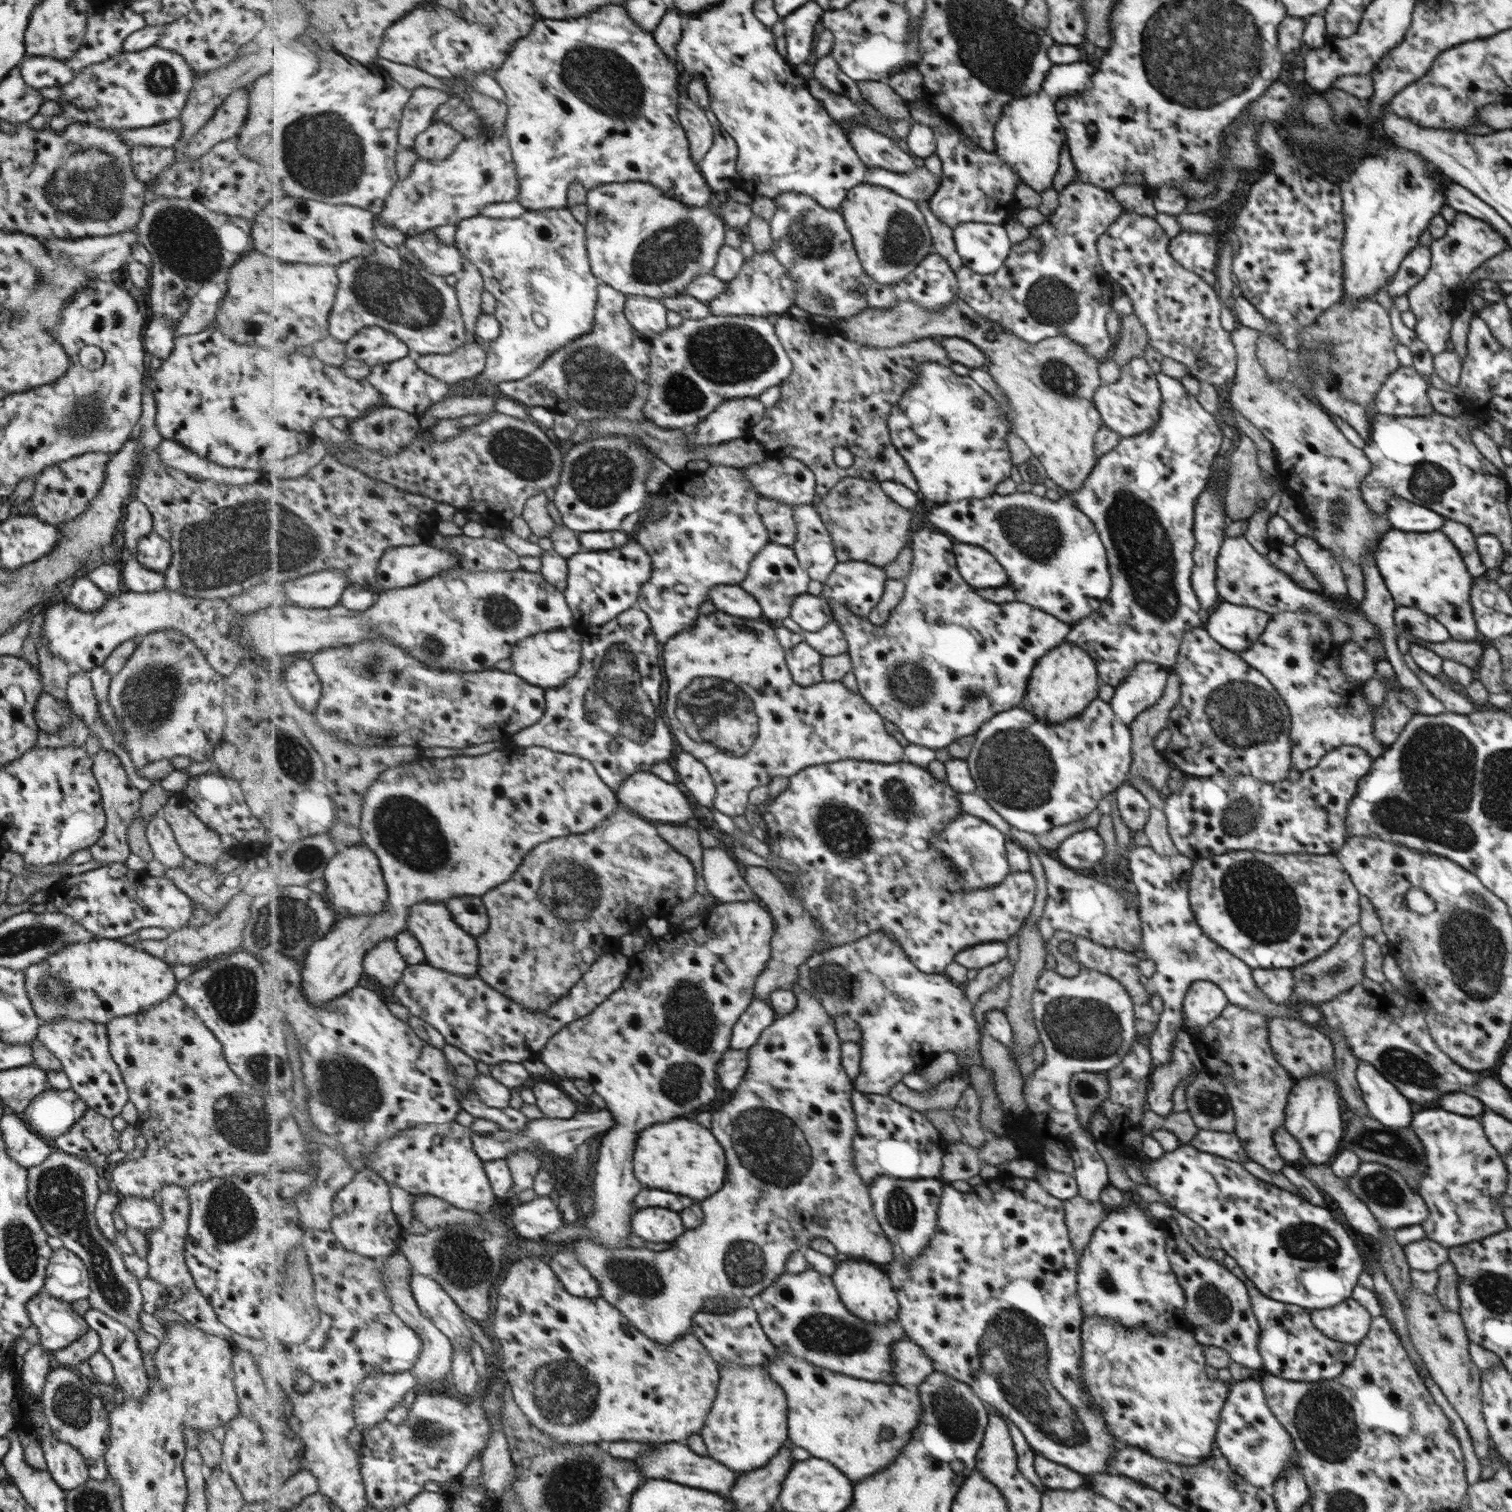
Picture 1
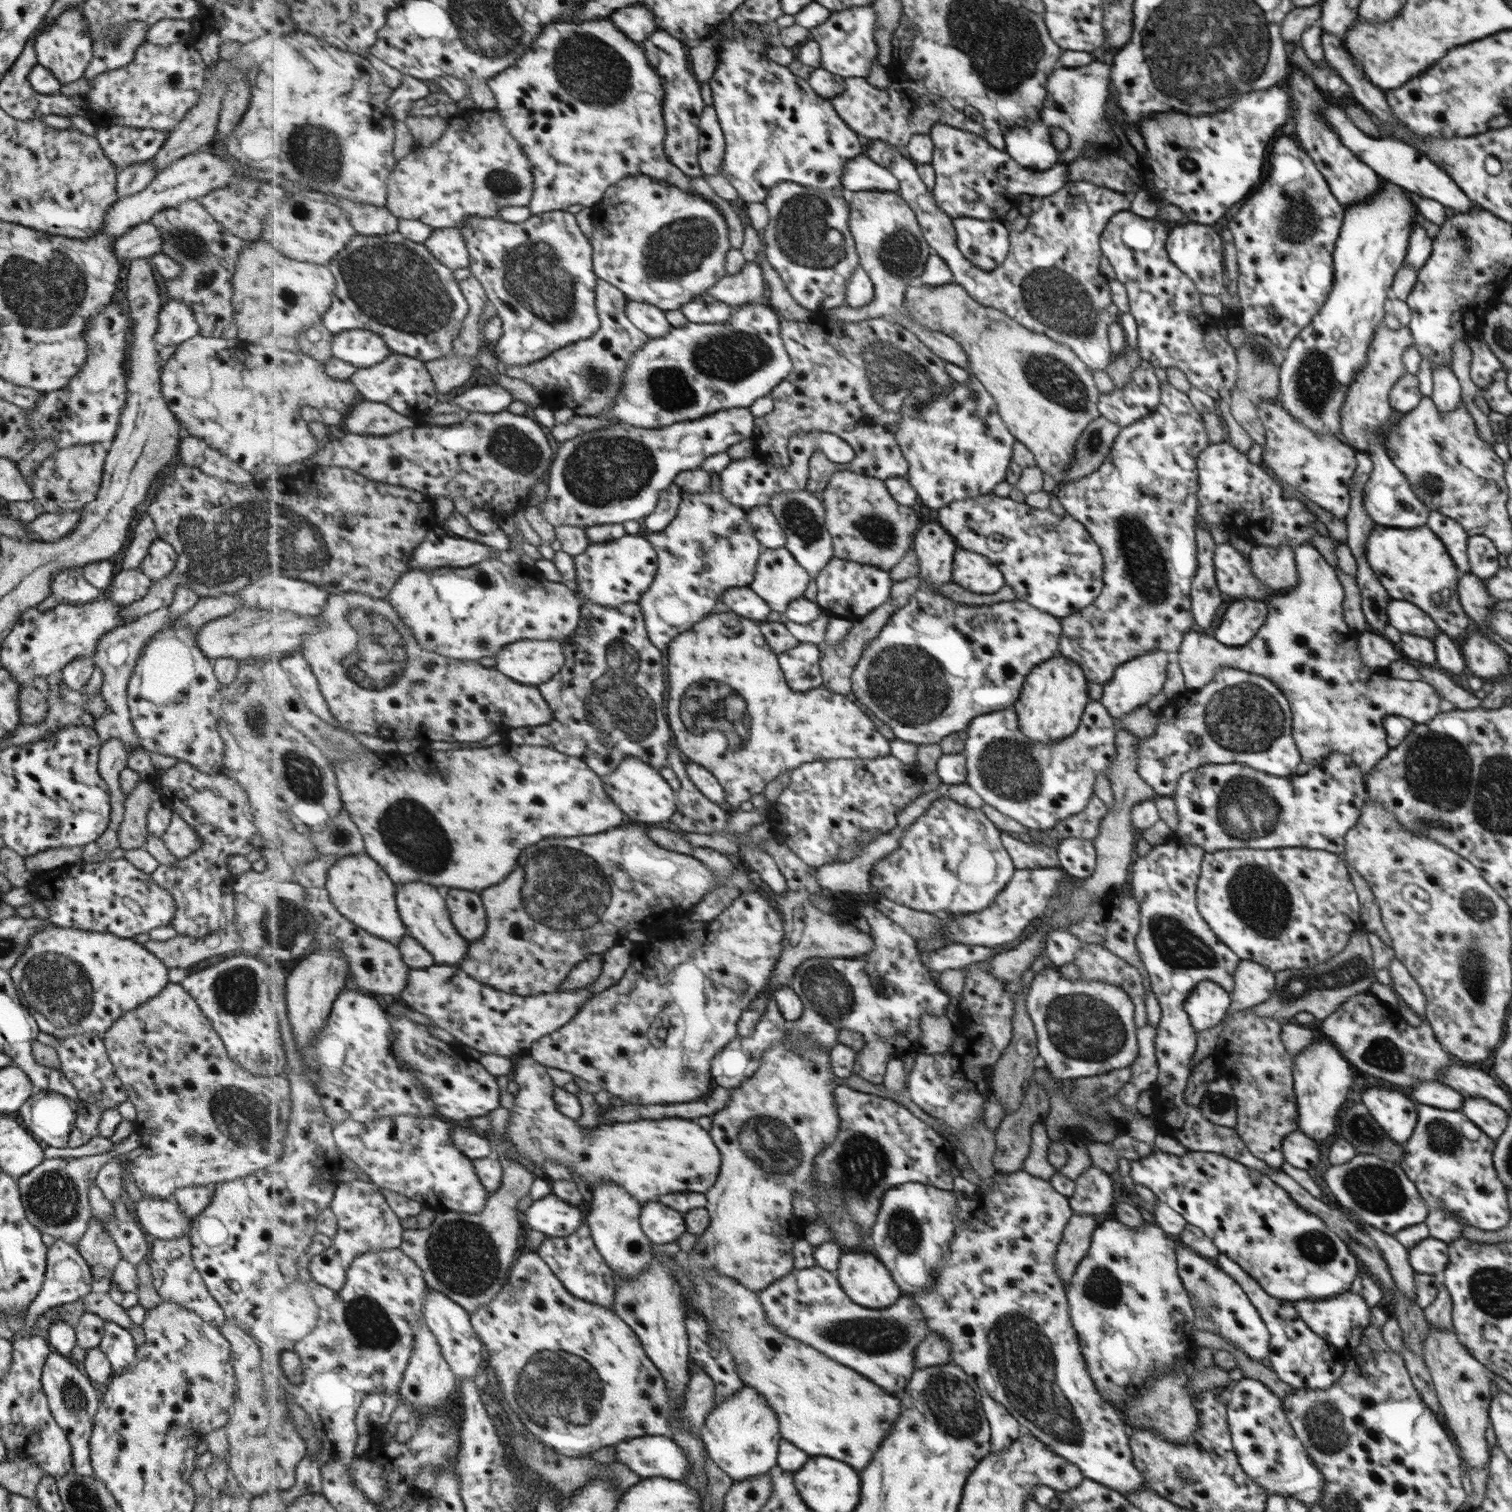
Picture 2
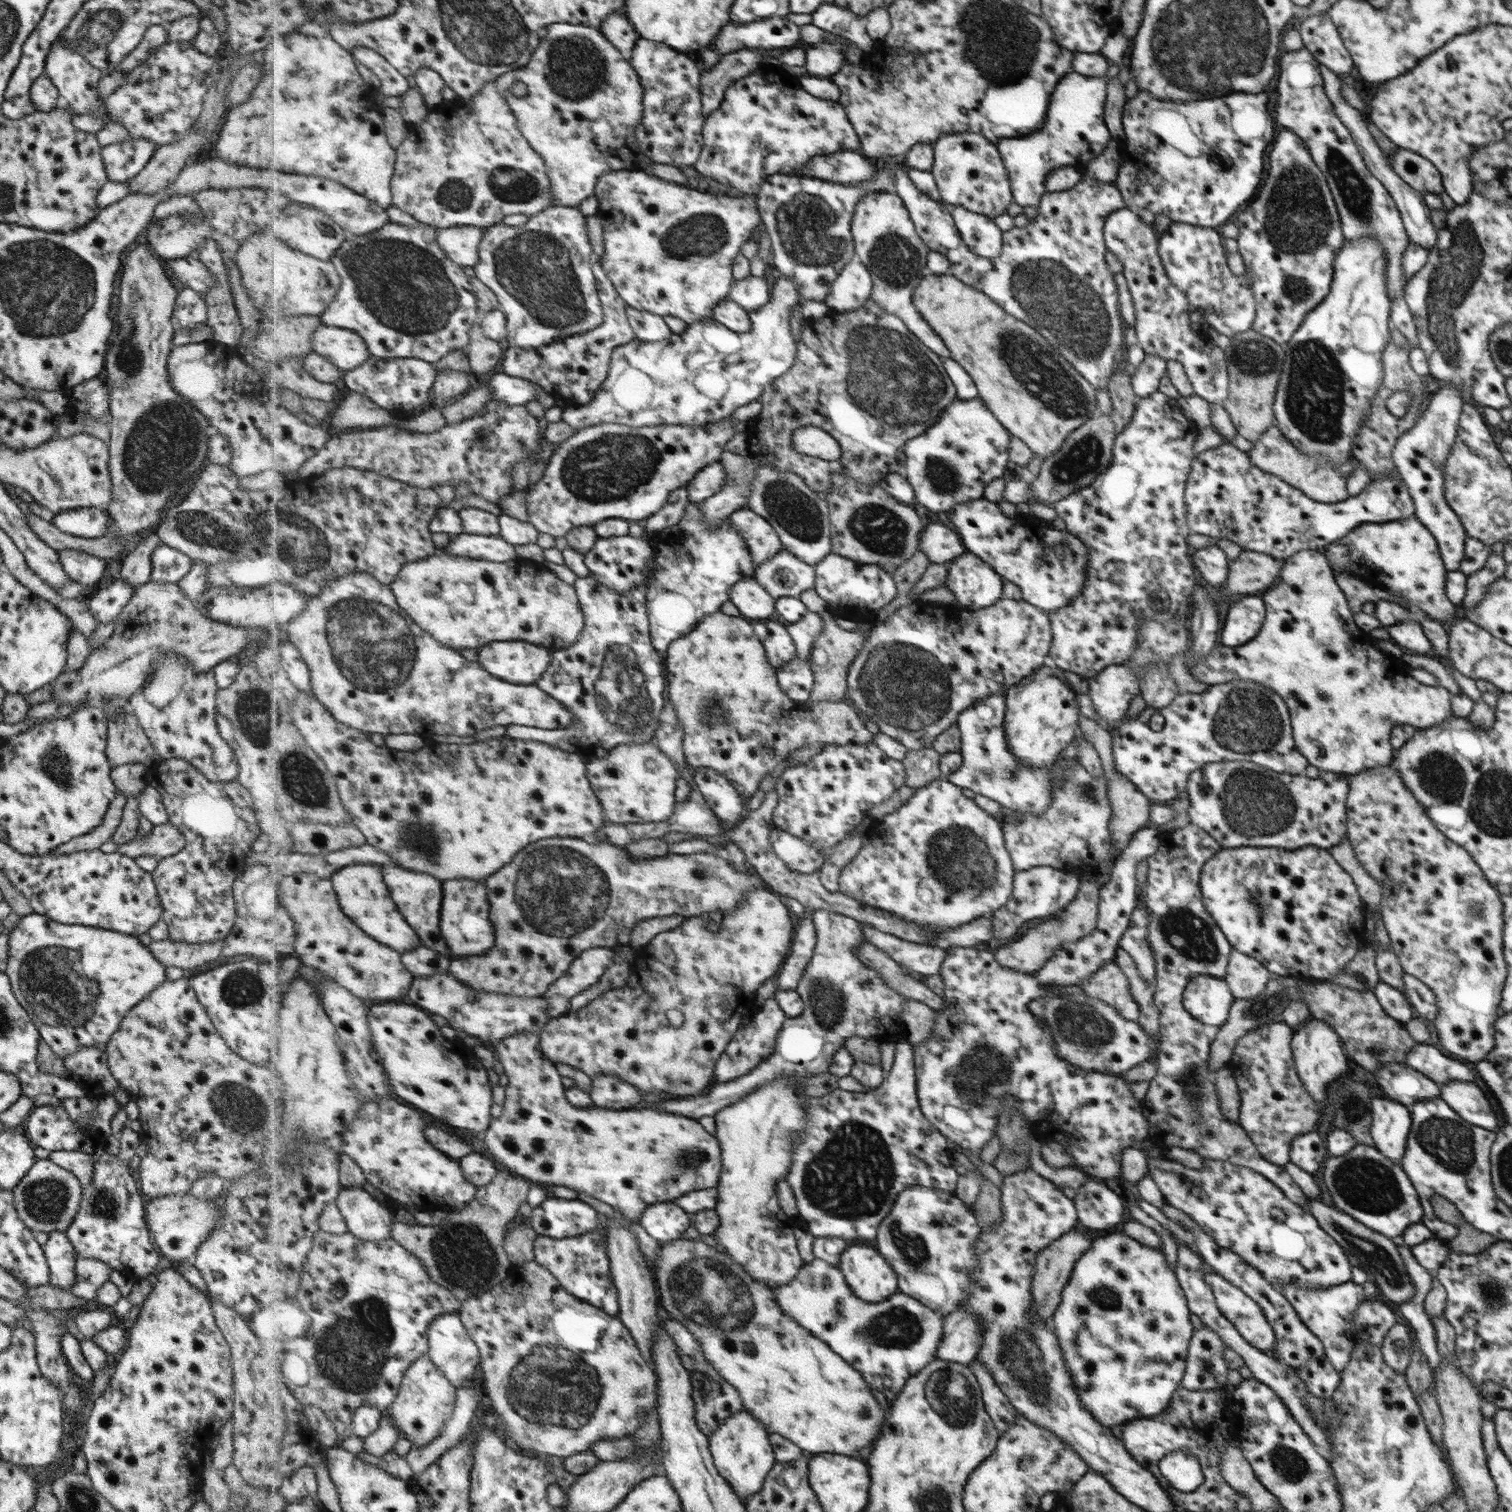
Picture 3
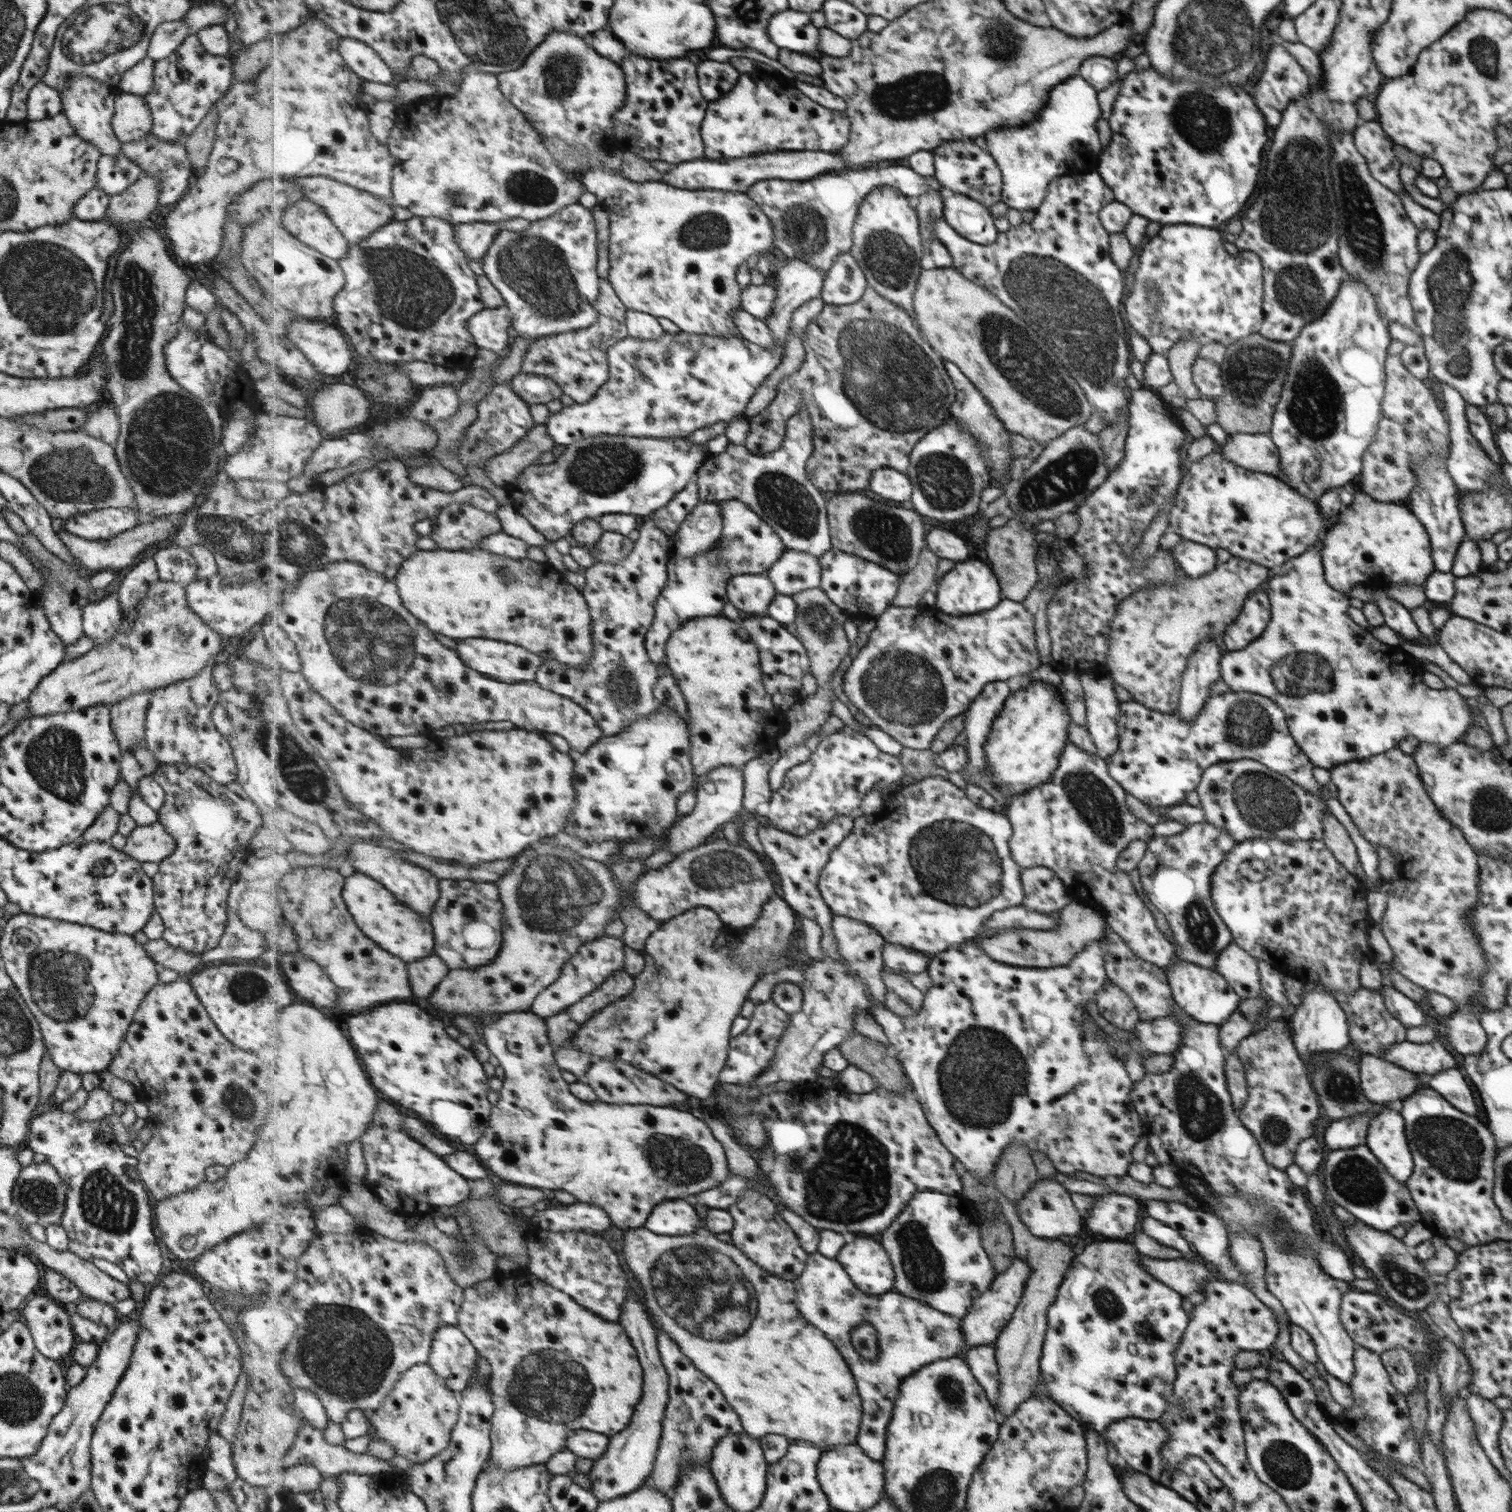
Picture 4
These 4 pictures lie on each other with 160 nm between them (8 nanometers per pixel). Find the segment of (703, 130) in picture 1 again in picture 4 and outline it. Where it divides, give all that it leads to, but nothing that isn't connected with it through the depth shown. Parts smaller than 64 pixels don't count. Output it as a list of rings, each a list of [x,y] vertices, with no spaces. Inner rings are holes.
[[[630,54],[620,64],[627,83],[625,107],[614,117],[615,145],[647,160],[664,160],[678,165],[705,158],[701,127],[709,103],[700,89],[697,64],[685,56],[671,60],[647,60]]]

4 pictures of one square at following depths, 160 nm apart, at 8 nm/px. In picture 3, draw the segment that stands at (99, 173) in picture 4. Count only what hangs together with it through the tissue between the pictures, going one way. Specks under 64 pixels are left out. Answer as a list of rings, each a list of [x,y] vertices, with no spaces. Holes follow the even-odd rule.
[[[131,137],[120,143],[100,148],[104,172],[109,182],[125,182],[133,179],[152,157],[156,144],[141,137]]]

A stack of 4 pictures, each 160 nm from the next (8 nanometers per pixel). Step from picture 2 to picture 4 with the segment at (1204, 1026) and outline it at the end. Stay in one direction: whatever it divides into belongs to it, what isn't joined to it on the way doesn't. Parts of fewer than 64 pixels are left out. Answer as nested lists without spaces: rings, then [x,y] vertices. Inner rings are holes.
[[[1174,958],[1174,963],[1163,967],[1163,972],[1166,974],[1166,982],[1175,1006],[1196,1022],[1219,1026],[1240,1006],[1241,998],[1233,993],[1232,987],[1224,977],[1220,973],[1215,974],[1213,969],[1205,970],[1200,965],[1191,964],[1187,958],[1184,960]]]

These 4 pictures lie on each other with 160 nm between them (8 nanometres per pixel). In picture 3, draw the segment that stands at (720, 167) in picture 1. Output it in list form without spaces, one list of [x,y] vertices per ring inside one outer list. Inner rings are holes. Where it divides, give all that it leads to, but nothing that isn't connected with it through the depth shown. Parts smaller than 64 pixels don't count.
[[[744,49],[722,55],[718,64],[711,70],[702,72],[701,96],[706,119],[721,107],[726,98],[726,88],[731,82],[735,82],[735,80],[739,82],[739,78],[750,76],[761,67],[761,60],[765,57],[759,54],[759,50]]]

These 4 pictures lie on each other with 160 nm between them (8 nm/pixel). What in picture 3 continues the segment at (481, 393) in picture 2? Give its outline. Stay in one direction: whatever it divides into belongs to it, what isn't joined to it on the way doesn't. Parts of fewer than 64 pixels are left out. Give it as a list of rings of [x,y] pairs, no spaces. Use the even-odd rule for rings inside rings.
[[[505,372],[495,374],[489,383],[492,389],[492,400],[511,405],[524,405],[529,401],[535,401],[537,390],[541,387],[535,382]]]

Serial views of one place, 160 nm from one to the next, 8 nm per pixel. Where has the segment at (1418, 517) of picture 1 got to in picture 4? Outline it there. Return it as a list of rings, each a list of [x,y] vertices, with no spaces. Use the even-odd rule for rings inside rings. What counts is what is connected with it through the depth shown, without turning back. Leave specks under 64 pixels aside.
[[[1212,452],[1192,462],[1185,471],[1177,498],[1168,514],[1168,531],[1184,540],[1203,544],[1213,550],[1221,548],[1231,554],[1231,557],[1246,559],[1271,569],[1308,551],[1336,522],[1337,514],[1325,520],[1325,516],[1321,516],[1317,501],[1301,496],[1301,493],[1283,480],[1269,476],[1268,473],[1241,468],[1240,465],[1228,461],[1220,452]]]

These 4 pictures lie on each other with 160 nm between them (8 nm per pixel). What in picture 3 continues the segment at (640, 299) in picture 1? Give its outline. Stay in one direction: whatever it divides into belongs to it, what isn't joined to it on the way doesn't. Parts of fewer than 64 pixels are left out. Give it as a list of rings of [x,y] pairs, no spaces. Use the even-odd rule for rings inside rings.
[[[631,306],[628,307],[629,322],[635,329],[637,339],[647,342],[659,342],[673,336],[674,332],[663,317],[637,309]]]

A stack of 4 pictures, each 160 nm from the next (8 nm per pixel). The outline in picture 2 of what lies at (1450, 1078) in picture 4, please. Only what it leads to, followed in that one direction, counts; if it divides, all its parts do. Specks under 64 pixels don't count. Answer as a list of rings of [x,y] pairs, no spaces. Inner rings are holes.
[[[1466,1096],[1459,1111],[1495,1142],[1502,1136],[1501,1132],[1505,1131],[1508,1122],[1505,1112],[1489,1102],[1491,1101],[1483,1100],[1481,1097]]]

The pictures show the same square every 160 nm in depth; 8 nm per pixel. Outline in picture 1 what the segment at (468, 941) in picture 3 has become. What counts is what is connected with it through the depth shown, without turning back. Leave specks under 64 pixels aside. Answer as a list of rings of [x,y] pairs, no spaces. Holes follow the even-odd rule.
[[[463,896],[463,898],[453,898],[446,905],[455,916],[457,924],[460,924],[461,928],[469,934],[477,938],[488,931],[490,916],[482,897]]]

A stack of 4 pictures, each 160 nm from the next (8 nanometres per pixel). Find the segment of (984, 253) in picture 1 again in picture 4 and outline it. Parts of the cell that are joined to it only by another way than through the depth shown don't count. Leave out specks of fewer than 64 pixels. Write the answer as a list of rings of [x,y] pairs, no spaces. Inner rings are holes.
[[[961,194],[943,199],[942,217],[962,237],[975,244],[988,245],[995,242],[995,226],[989,212],[979,201]]]

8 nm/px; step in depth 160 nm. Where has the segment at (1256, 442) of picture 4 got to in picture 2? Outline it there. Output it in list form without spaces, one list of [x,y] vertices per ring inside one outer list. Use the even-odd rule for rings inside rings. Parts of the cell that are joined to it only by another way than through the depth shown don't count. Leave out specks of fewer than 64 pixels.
[[[1278,401],[1271,404],[1261,402],[1257,418],[1262,421],[1265,435],[1260,464],[1270,468],[1281,482],[1295,488],[1319,508],[1344,521],[1351,506],[1350,485],[1356,470],[1356,450],[1337,436],[1313,432],[1292,414],[1288,415]]]

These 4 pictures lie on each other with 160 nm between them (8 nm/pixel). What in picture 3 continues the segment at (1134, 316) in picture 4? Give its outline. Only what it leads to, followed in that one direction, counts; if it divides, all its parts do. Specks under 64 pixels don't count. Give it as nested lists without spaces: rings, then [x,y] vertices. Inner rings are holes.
[[[1172,222],[1160,233],[1160,261],[1168,279],[1188,297],[1192,310],[1203,310],[1204,327],[1211,327],[1227,337],[1248,331],[1255,320],[1251,283],[1231,276],[1225,266],[1225,252],[1215,230]]]

